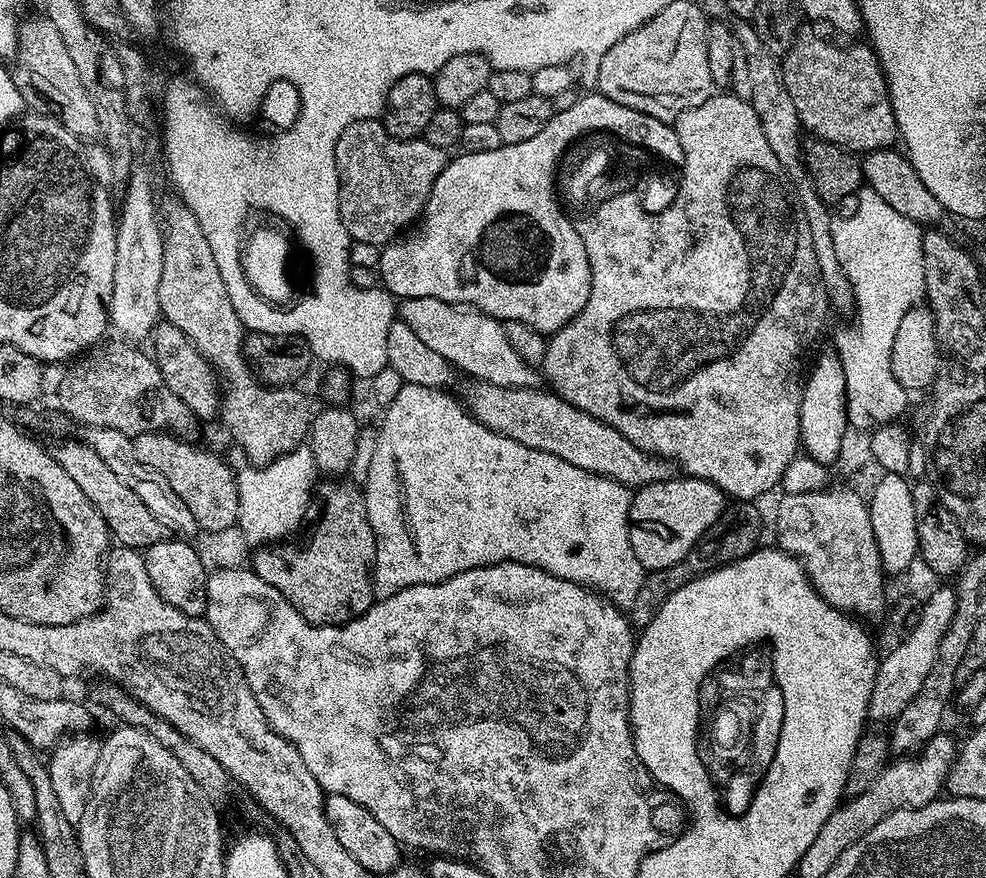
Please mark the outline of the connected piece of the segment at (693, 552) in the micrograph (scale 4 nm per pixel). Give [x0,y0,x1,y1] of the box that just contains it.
[630,502,764,630]

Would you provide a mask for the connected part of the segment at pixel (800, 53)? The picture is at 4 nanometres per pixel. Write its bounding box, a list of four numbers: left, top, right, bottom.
[782,34,898,154]

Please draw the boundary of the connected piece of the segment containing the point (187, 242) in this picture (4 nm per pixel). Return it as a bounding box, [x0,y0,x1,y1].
[158,198,310,464]

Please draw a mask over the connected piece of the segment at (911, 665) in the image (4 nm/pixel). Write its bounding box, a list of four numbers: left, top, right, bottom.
[869,587,955,722]

